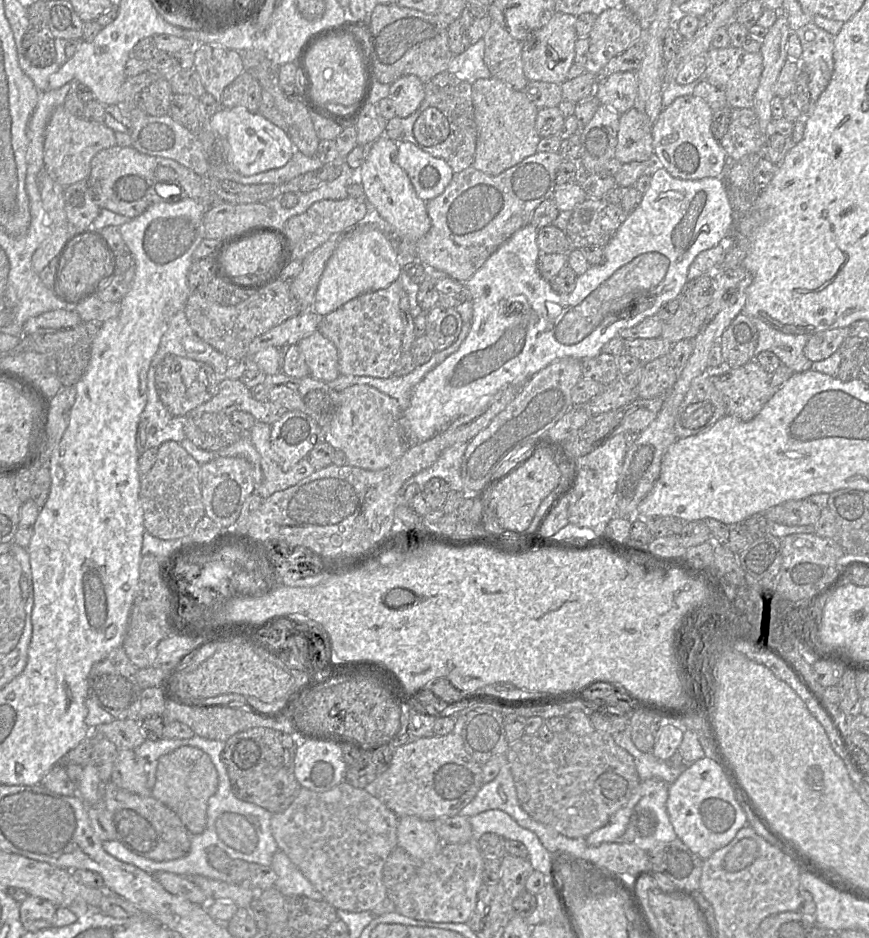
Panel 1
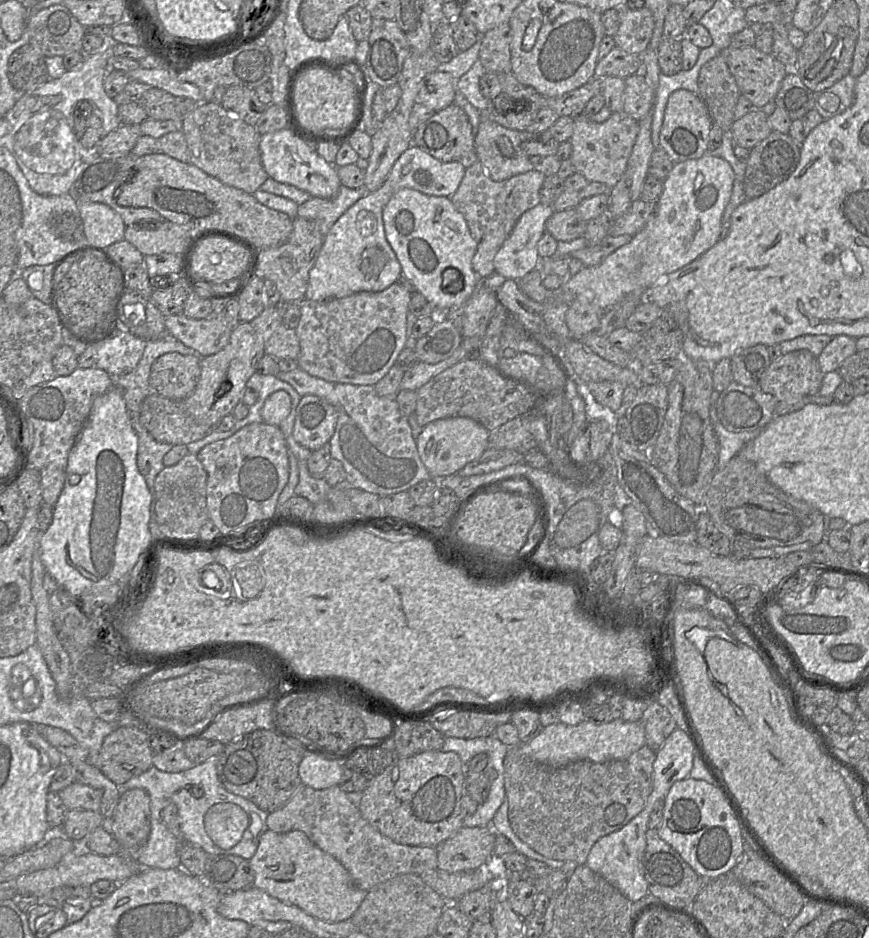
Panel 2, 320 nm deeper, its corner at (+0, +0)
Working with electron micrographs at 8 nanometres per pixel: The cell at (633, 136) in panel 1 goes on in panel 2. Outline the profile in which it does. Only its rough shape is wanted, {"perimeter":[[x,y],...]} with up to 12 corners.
{"perimeter":[[574,117],[575,173],[613,188],[625,172],[638,121]]}

